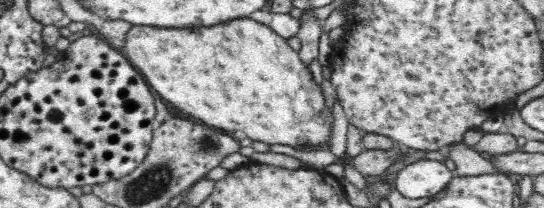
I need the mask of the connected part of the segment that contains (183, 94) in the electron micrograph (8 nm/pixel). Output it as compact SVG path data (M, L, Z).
M243 18L237 21L230 21L229 25L215 25L215 27L201 27L201 29L155 29L144 25L134 25L125 42L123 54L126 58L142 73L146 82L150 85L159 99L171 103L173 107L181 109L183 113L199 119L200 123L218 128L225 133L234 131L243 131L246 137L252 141L261 141L269 145L290 145L291 147L306 147L310 145L325 145L329 143L332 136L333 114L325 104L325 96L319 83L315 82L313 74L306 63L299 57L287 40L274 33L270 27L249 18Z

